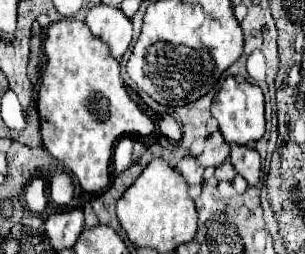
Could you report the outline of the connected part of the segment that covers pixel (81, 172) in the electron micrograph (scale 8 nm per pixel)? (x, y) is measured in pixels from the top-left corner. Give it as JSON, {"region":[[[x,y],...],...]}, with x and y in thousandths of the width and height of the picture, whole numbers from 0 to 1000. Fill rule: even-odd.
{"region":[[[252,75],[167,91],[141,169],[148,248],[121,366],[141,579],[226,665],[279,760],[338,760],[357,728],[357,642],[390,547],[430,531],[495,531],[508,508],[561,555],[593,547],[593,504],[561,453],[495,476],[423,382],[397,311],[390,240],[357,209],[357,177],[298,138],[292,106]]]}

